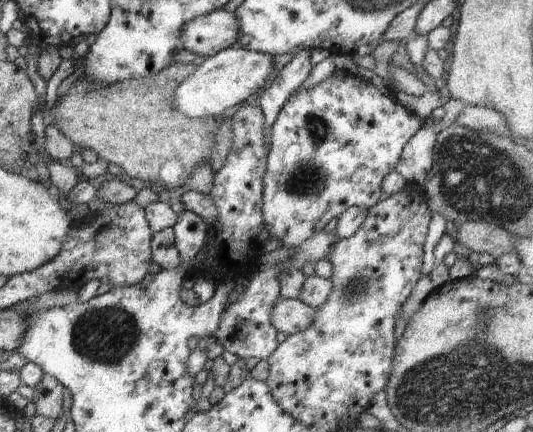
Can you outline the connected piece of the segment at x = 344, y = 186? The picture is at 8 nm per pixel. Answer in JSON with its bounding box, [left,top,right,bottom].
[262,70,421,250]

